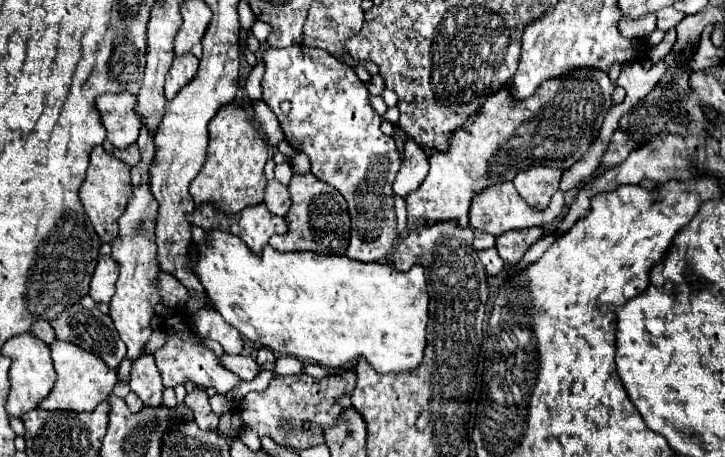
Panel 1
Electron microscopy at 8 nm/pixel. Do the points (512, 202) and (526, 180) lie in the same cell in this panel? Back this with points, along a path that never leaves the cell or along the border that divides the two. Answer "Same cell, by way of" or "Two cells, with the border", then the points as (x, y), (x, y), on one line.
Two cells, with the border (512, 182), (518, 193), (523, 197), (523, 200), (527, 201), (527, 204), (541, 210), (550, 204), (554, 193), (557, 193), (559, 190)

